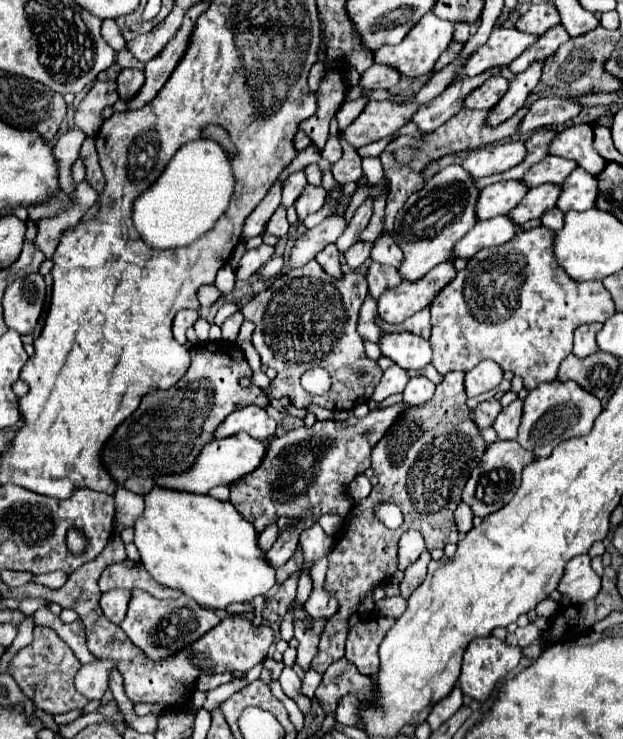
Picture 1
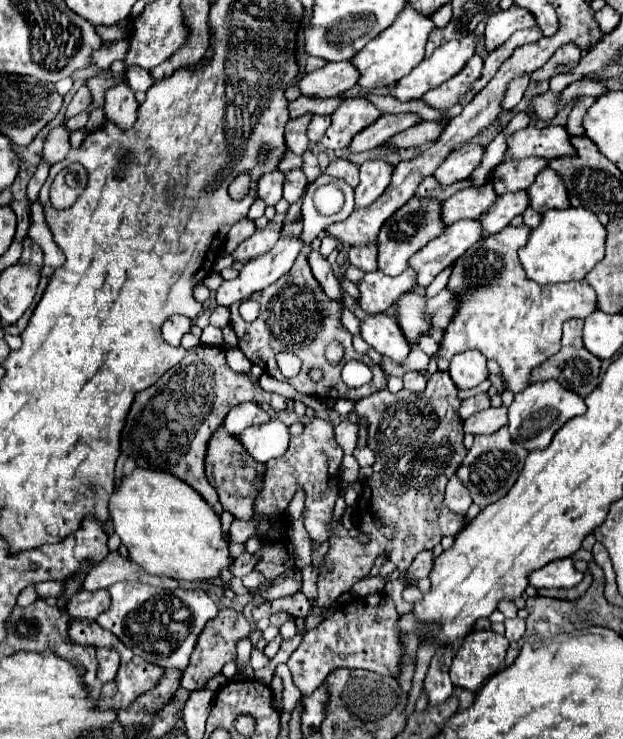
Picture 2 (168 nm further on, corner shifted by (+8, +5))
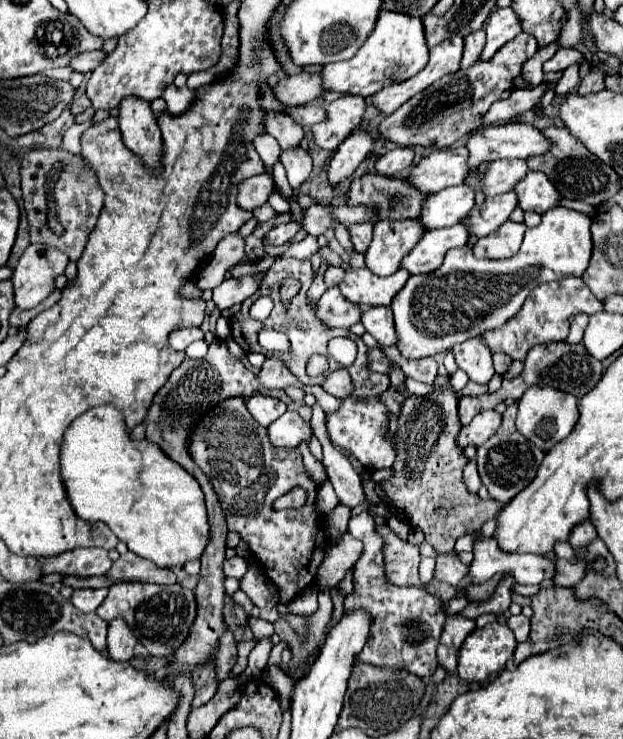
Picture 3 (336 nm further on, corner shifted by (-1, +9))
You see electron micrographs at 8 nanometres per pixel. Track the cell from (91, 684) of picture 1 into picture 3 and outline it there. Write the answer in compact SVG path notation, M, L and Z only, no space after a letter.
M115 618L115 620L109 622L109 628L107 628L107 650L109 650L109 656L113 660L129 662L133 658L135 644L137 644L137 638L135 638L135 634L131 632L131 628L127 626L125 620Z

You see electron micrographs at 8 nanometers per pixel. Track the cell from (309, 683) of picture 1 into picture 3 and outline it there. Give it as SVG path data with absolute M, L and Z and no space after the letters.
M369 512L355 514L349 520L349 534L359 538L365 544L365 550L353 568L353 592L345 598L345 610L365 608L369 614L373 614L371 638L357 656L357 660L377 666L409 670L419 678L433 676L437 668L435 650L445 622L445 610L441 600L419 586L405 588L395 586L387 580L383 538L377 534L375 520Z

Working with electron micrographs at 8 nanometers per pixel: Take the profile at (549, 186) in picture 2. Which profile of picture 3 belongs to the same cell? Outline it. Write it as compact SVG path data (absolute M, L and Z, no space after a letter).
M527 172L525 178L513 186L513 192L517 194L517 206L523 212L531 210L543 214L561 200L561 194L553 188L553 184L549 184L549 180L545 180L545 174L541 172Z

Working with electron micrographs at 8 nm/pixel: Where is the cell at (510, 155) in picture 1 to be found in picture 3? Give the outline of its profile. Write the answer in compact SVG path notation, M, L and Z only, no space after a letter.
M463 146L433 150L429 156L423 156L419 164L407 176L407 182L417 188L421 194L435 194L447 186L463 184L469 168L465 168L467 154Z

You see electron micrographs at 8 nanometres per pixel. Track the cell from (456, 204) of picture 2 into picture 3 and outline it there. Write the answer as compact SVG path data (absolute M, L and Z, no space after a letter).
M465 184L451 186L425 198L419 222L425 230L453 226L461 222L463 216L473 206L475 206L475 194L471 192L471 188L465 188Z

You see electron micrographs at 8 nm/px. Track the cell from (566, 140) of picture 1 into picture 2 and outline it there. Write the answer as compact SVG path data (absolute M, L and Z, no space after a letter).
M528 126L508 138L508 154L514 160L542 156L548 160L572 156L576 148L572 146L572 136L568 134L566 126L546 126L536 128Z

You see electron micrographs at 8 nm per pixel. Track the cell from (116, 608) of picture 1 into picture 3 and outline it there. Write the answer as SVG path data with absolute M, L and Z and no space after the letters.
M97 588L97 590L73 590L71 594L71 604L81 610L81 612L95 612L101 606L101 600L107 596L107 588Z

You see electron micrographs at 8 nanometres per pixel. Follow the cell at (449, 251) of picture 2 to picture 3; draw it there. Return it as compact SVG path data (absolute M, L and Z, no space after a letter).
M461 224L441 230L429 230L415 244L409 256L401 260L401 268L405 268L409 274L429 274L433 272L433 268L441 266L441 260L445 258L447 250L461 248L465 242L467 230Z

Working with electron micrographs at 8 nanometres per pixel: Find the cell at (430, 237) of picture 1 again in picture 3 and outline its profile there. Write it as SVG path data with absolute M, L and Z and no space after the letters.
M381 220L375 224L373 240L365 250L365 266L377 276L389 276L399 270L401 256L417 244L425 234L425 228L417 220Z

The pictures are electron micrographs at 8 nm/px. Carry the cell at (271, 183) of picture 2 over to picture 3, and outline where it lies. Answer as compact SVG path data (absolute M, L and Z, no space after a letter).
M257 174L239 182L237 206L243 210L255 210L257 206L265 204L269 194L273 192L273 176Z

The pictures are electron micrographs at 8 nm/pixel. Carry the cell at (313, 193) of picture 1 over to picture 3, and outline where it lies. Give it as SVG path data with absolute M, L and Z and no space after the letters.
M301 146L281 150L281 164L287 170L287 180L293 190L297 190L309 178L311 168L313 168L309 152L305 152Z

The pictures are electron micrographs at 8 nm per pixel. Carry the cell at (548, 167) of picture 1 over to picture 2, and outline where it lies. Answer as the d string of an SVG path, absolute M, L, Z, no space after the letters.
M524 158L524 160L506 160L496 168L492 184L498 194L526 190L536 176L548 168L546 158Z

